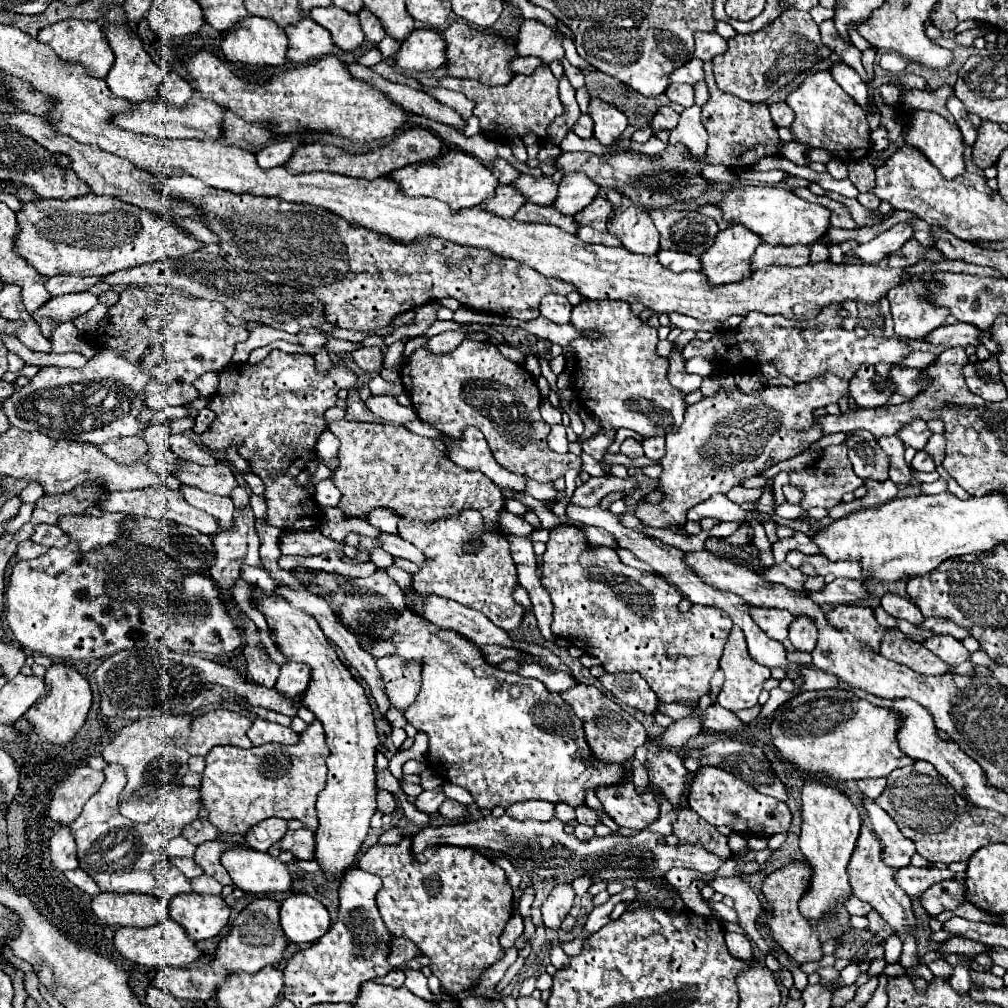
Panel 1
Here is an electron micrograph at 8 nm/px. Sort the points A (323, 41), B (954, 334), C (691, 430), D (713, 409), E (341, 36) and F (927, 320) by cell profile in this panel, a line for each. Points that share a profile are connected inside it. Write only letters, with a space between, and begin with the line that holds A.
A
B
C D
E
F

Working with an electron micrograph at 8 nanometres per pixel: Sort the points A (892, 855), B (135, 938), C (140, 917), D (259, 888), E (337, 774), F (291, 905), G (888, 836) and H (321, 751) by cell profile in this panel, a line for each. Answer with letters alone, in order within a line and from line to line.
A G
B
C
D
E
F
H

